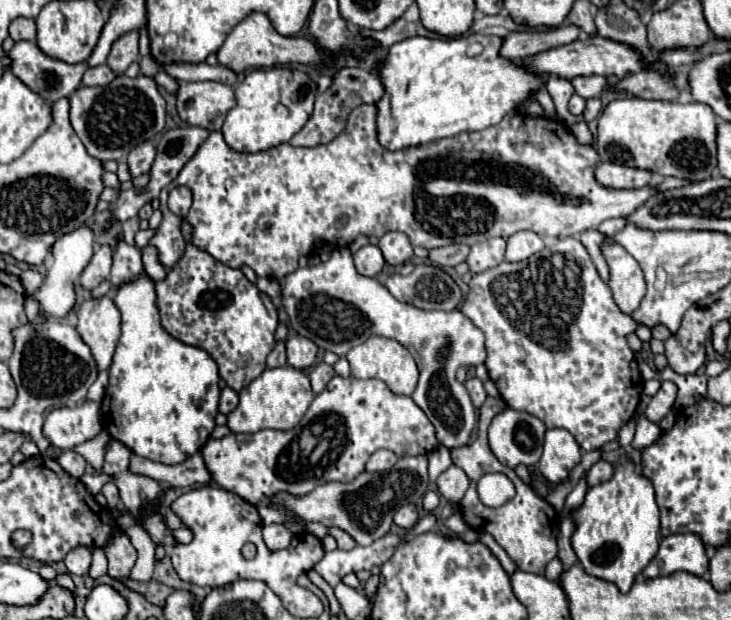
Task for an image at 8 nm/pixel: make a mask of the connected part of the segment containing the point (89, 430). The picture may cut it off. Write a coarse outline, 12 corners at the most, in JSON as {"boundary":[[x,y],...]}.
{"boundary":[[98,402],[54,408],[42,434],[62,450],[94,438]]}

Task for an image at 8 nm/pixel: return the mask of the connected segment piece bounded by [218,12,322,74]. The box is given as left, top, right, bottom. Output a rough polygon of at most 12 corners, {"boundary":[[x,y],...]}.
{"boundary":[[250,14],[218,50],[218,62],[242,74],[294,62],[316,66],[312,40],[278,34]]}

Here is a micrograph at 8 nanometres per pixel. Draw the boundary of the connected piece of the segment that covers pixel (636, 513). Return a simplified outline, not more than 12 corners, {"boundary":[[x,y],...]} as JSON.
{"boundary":[[630,458],[588,488],[572,548],[628,592],[658,550],[652,482]]}

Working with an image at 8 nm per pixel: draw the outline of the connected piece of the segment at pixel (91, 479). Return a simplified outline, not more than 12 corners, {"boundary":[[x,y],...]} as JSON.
{"boundary":[[84,474],[80,482],[90,494],[98,494],[112,478],[104,474]]}

